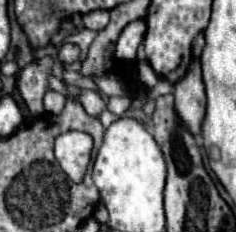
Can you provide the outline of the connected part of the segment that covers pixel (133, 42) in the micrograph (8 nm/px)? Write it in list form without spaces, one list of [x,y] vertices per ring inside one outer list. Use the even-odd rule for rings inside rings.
[[[136,19],[122,29],[116,41],[116,61],[118,63],[132,63],[136,59],[136,49],[144,41],[144,33],[146,33],[144,19]]]

